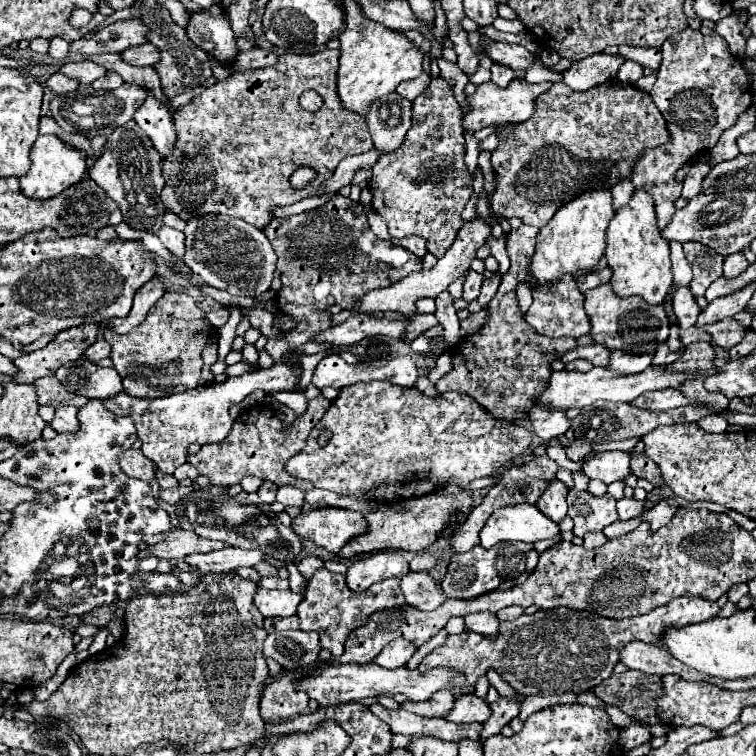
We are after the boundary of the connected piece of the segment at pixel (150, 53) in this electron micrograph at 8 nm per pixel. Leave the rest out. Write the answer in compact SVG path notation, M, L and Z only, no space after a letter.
M142 44L142 46L134 46L128 48L126 52L122 52L122 60L134 66L154 66L160 60L160 52L158 48L154 48L154 44Z

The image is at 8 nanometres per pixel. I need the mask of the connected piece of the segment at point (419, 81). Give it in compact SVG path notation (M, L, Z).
M422 72L418 78L414 80L406 80L402 84L398 84L396 92L402 96L402 98L408 98L408 100L414 100L416 96L420 96L430 84L430 74L428 72Z

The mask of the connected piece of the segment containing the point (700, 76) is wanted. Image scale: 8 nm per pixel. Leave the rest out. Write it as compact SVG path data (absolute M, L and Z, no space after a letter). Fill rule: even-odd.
M686 28L684 32L670 36L664 44L670 46L662 46L662 64L650 96L666 118L672 140L666 146L644 150L632 176L634 188L644 190L654 198L660 230L676 212L674 200L680 198L682 186L674 180L676 170L690 162L692 156L712 148L722 132L734 126L738 116L744 114L752 102L748 74L742 68L742 62L730 54L722 36L704 36L698 30ZM700 44L706 44L706 48Z

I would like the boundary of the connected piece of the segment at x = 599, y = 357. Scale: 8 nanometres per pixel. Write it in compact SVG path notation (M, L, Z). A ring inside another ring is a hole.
M584 346L584 348L574 348L574 350L570 350L568 354L564 354L560 360L564 362L564 364L568 364L568 362L572 362L572 360L578 360L578 358L584 358L584 360L588 360L588 362L592 362L594 366L604 366L604 364L608 364L608 356L610 356L610 350L606 350L604 346Z

